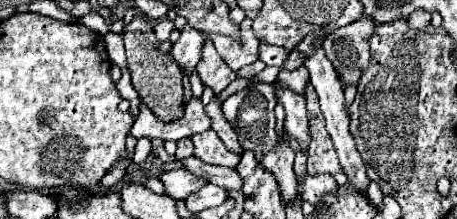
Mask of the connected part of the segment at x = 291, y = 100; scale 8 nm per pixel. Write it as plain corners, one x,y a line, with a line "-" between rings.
276,88
276,98
286,110
286,130
294,136
300,144
302,154
306,154
306,142
310,142
310,128
308,128
308,114
306,114
306,98
292,90

